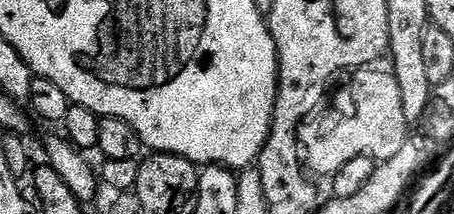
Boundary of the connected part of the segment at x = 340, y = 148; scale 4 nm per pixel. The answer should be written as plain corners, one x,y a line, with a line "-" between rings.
361,68
352,75
349,99
337,108
337,118
341,122
324,126
321,122
313,122
317,120
309,120
302,125
299,142
303,147
303,162
314,175
337,174
364,154
378,158
376,161
381,164
392,162
406,149
405,137
411,124
403,112
399,84
388,69
377,69
381,68

